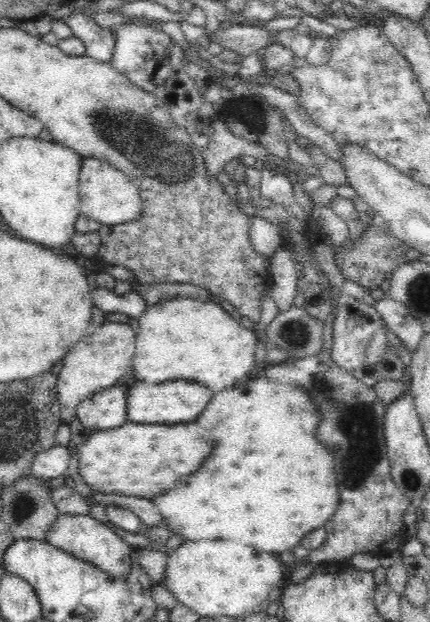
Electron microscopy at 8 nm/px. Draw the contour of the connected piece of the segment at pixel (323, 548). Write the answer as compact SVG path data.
M323 347L318 354L304 358L288 358L282 363L265 364L265 376L270 381L292 383L302 387L313 400L320 412L321 420L317 425L316 439L331 450L334 460L334 472L338 486L340 502L332 514L332 518L323 525L326 541L315 550L309 550L307 560L318 564L339 562L356 554L385 556L400 548L400 542L406 542L404 532L404 510L408 508L409 498L396 487L391 478L391 465L387 456L387 445L384 437L384 418L387 406L376 395L371 386L356 380L346 369L340 368L331 357L329 347Z

